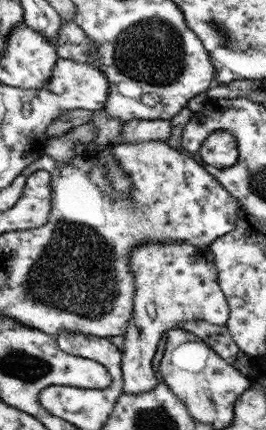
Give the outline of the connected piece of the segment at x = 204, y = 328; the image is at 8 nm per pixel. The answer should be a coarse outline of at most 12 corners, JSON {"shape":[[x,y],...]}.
{"shape":[[201,320],[179,327],[228,361],[241,352],[227,324]]}

